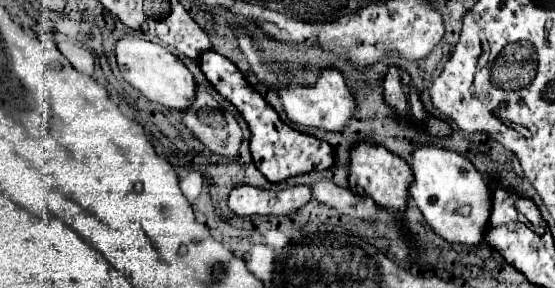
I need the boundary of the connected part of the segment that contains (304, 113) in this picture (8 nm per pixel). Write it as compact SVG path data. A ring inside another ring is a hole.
M324 70L320 78L316 80L316 86L308 86L308 88L282 88L280 86L278 96L282 98L284 110L292 122L306 128L320 128L328 132L344 132L356 110L352 90L346 86L344 76L334 70Z

